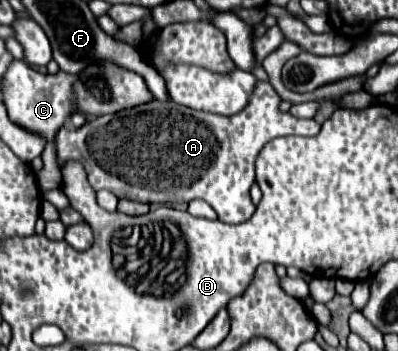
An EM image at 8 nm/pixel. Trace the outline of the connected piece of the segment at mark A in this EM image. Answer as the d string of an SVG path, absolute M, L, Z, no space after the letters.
M259 82L247 108L239 114L233 114L233 116L223 116L223 114L213 114L213 112L199 112L199 110L191 110L187 106L181 106L181 104L175 104L175 102L159 102L159 100L151 100L147 104L141 104L141 106L135 106L135 108L129 108L129 110L121 110L119 114L105 114L105 116L99 116L91 122L87 122L85 126L81 128L61 128L55 136L55 152L57 152L57 164L59 168L63 168L65 162L69 160L75 160L75 162L81 162L85 172L87 172L87 180L91 184L93 190L109 190L113 192L117 198L127 198L127 200L135 200L135 202L143 202L143 204L163 204L163 202L191 202L193 198L201 198L205 202L209 202L215 212L219 214L219 220L227 222L227 224L239 224L239 222L245 222L247 218L253 216L255 212L255 204L251 202L251 196L249 196L249 188L255 180L255 160L259 156L259 152L263 150L263 146L267 142L271 142L273 138L277 136L289 136L289 134L297 134L297 136L315 136L321 126L317 120L303 120L303 118L297 118L289 112L281 112L279 110L279 104L281 104L281 96L275 92L275 88L269 84L269 82Z

